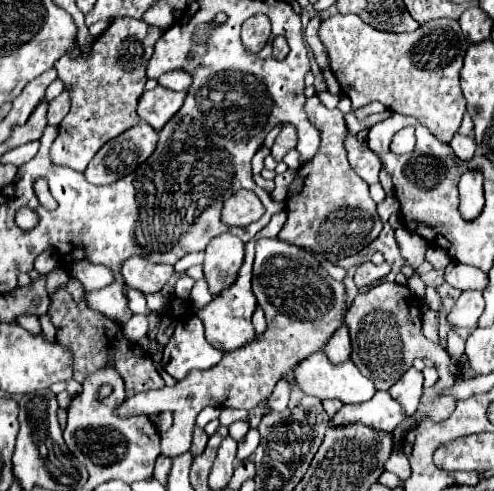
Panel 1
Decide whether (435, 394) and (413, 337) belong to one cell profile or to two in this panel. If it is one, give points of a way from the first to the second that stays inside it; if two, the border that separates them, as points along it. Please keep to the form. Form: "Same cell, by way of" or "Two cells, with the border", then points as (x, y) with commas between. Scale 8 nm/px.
Same cell, by way of (443, 383), (443, 368)

